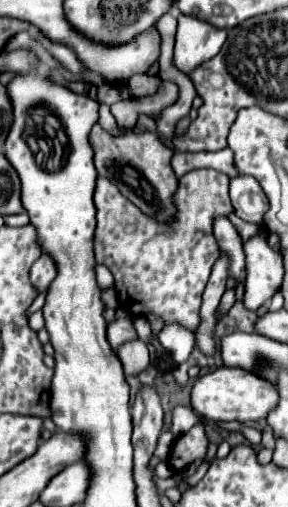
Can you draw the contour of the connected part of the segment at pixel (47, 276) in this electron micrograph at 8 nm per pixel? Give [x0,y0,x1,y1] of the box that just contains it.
[30,255,56,293]

